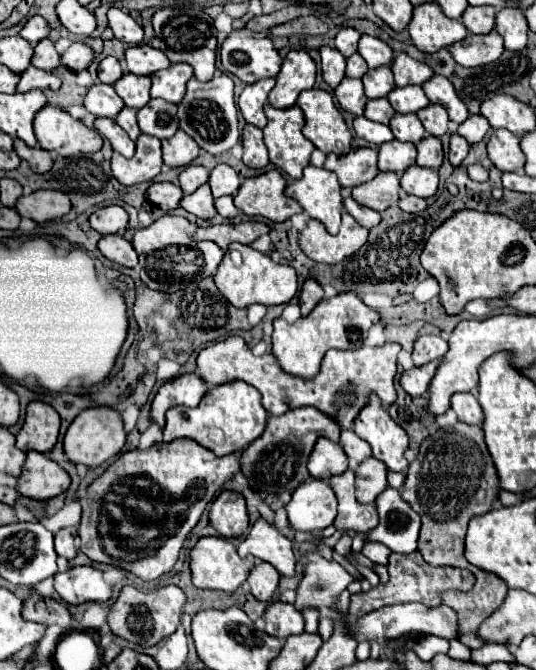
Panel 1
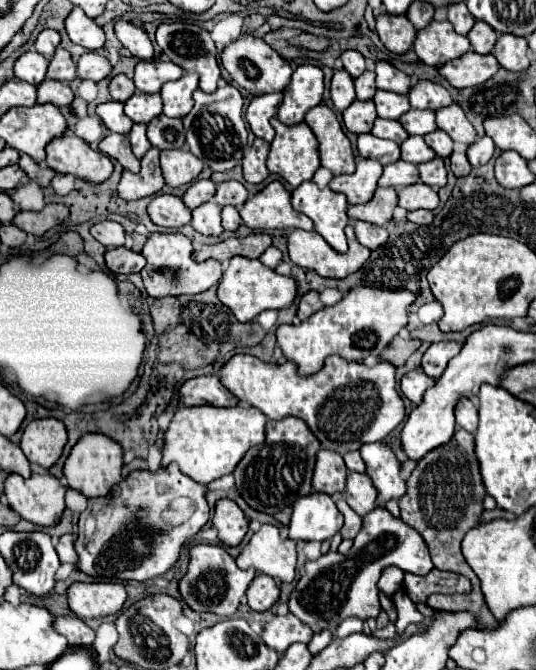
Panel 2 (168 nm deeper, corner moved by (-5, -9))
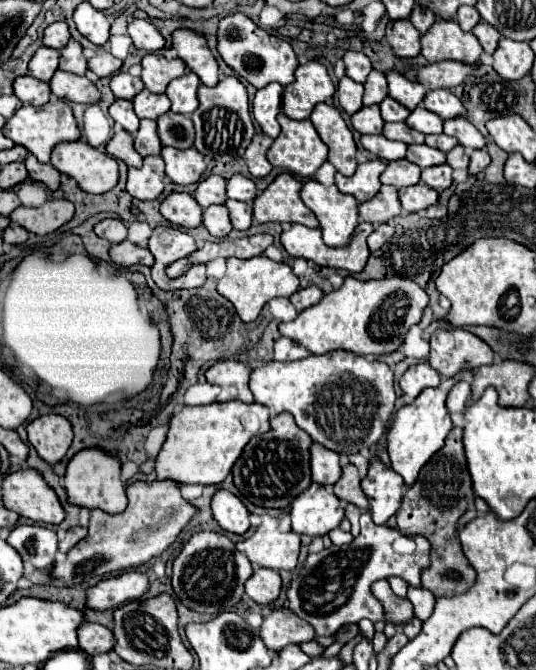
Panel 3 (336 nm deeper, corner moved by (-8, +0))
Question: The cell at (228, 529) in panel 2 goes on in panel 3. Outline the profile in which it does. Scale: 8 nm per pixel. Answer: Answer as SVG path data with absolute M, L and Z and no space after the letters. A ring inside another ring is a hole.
M226 489L216 491L216 495L212 497L212 513L214 513L214 519L218 521L218 525L228 533L244 535L250 527L248 509L236 495L232 495Z

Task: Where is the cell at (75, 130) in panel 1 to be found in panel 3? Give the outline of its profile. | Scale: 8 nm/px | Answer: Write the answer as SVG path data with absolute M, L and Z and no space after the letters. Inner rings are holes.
M86 141L58 143L52 151L52 165L92 195L108 193L118 183L118 163Z

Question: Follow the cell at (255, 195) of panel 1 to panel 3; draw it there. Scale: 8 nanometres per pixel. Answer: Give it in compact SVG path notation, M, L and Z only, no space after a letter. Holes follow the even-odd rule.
M280 173L268 189L254 199L254 219L258 223L300 223L316 229L314 213L300 199L302 183L292 173Z

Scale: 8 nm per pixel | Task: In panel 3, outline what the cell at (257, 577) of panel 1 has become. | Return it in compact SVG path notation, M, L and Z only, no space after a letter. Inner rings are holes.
M258 567L254 575L246 581L246 593L258 605L268 605L276 601L280 593L280 575L272 569Z

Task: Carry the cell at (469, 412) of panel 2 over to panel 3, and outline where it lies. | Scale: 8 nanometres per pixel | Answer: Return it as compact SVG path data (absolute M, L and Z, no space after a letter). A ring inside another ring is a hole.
M462 379L448 393L446 407L450 413L462 413L468 407L468 403L470 403L470 383Z

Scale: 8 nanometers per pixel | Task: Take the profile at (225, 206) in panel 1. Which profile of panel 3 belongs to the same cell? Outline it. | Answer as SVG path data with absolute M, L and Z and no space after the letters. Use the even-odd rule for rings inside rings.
M228 199L226 207L230 211L230 221L234 225L234 229L248 229L252 225L252 205L244 203L244 201L236 201L236 199Z

